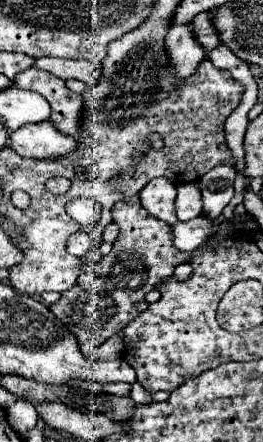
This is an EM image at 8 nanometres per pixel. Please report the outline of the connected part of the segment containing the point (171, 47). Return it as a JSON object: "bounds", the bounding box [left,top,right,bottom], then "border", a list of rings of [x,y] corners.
{"bounds":[164,23,206,79],"border":[[[192,23],[172,25],[164,43],[180,79],[184,79],[184,75],[192,75],[198,63],[206,57],[204,47],[200,47],[200,43],[196,43],[196,35],[192,35]]]}

